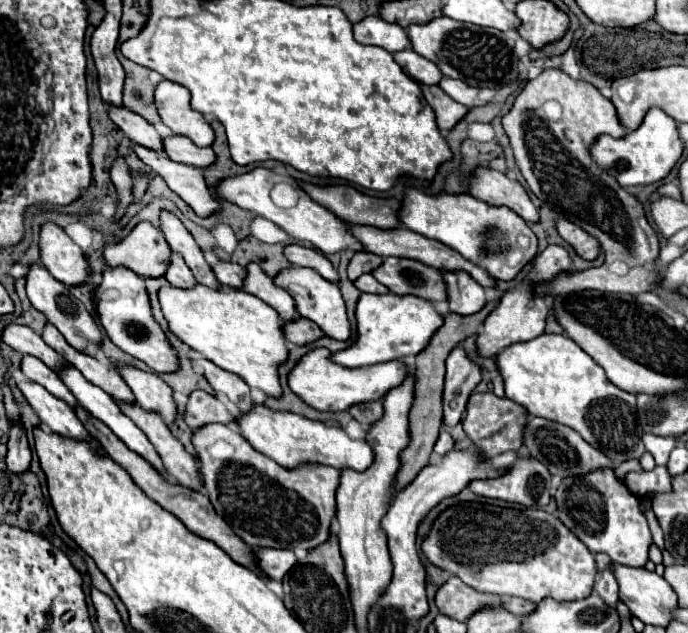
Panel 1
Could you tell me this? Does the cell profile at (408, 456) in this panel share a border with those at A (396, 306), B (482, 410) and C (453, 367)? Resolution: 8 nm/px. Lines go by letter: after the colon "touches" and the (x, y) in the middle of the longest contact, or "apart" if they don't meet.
A: touches (431, 336)
B: apart
C: touches (443, 384)

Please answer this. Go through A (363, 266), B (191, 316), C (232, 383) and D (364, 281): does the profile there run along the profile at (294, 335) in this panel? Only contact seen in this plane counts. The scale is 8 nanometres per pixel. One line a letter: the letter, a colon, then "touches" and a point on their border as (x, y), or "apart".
A: apart
B: touches (282, 335)
C: apart
D: apart

